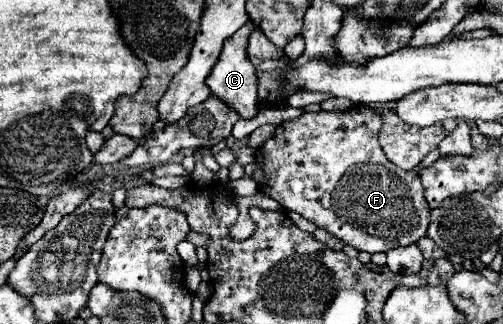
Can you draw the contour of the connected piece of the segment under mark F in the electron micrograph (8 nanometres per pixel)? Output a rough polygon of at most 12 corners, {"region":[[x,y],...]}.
{"region":[[306,112],[256,150],[258,190],[356,250],[426,236],[380,118]]}

